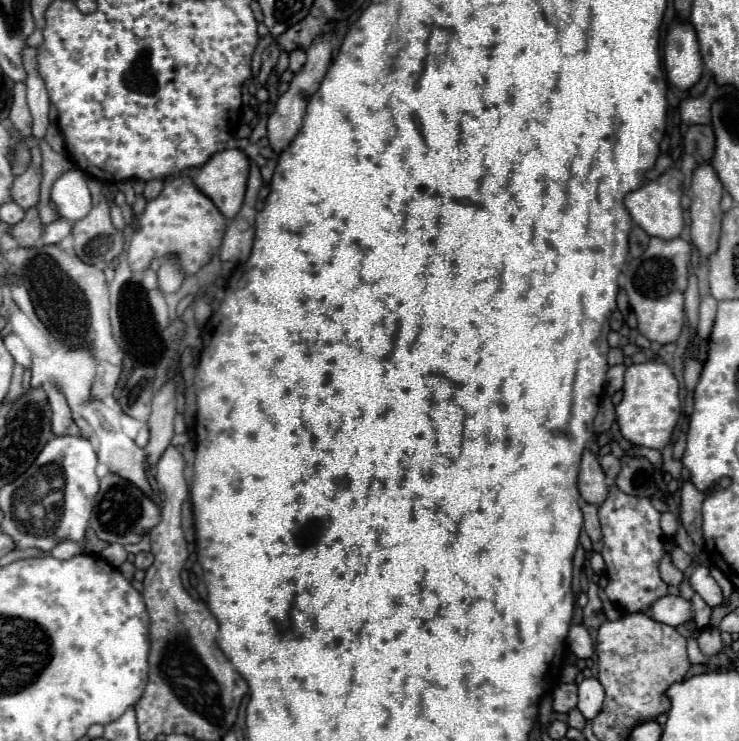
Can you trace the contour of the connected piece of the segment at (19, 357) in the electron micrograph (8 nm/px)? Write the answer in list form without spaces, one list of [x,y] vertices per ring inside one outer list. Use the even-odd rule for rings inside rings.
[[[14,333],[6,335],[4,337],[4,345],[12,353],[12,357],[16,359],[16,363],[20,363],[22,367],[30,367],[30,351],[26,349],[24,341],[20,341],[18,335],[14,335]]]

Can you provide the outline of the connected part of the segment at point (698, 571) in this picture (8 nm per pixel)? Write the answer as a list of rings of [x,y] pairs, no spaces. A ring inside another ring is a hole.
[[[700,563],[694,567],[694,573],[690,577],[690,587],[710,605],[716,607],[722,603],[722,591],[718,587],[718,583],[712,579],[708,565]]]

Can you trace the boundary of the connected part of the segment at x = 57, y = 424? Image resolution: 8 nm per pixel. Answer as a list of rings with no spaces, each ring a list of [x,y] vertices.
[[[52,385],[46,387],[46,391],[48,391],[50,409],[52,409],[52,433],[56,437],[62,437],[62,435],[78,435],[78,437],[82,437],[78,425],[74,423],[74,419],[70,415],[70,407],[68,407],[64,395],[60,395]]]

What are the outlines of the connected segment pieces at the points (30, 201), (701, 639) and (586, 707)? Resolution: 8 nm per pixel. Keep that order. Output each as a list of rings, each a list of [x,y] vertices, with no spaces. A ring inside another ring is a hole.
[[[32,147],[32,163],[30,163],[28,171],[24,175],[16,177],[10,187],[12,201],[16,205],[20,205],[24,211],[28,211],[30,207],[34,207],[38,203],[38,189],[40,189],[40,179],[42,179],[40,163],[42,163],[40,149]]]
[[[704,627],[698,633],[698,645],[702,649],[704,655],[716,655],[722,649],[722,639],[720,639],[720,631],[714,627]]]
[[[584,679],[578,685],[578,709],[586,719],[594,719],[600,709],[602,709],[602,701],[604,701],[604,689],[600,687],[598,679]]]

